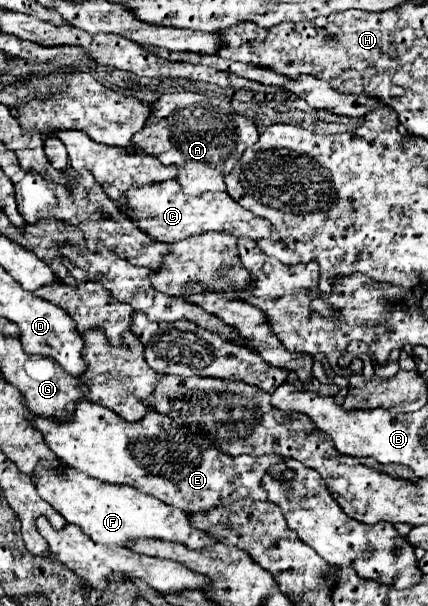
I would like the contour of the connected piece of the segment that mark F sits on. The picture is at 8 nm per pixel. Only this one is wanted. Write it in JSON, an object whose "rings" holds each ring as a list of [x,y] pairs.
{"rings":[[[42,466],[36,468],[34,484],[38,488],[38,494],[52,508],[56,508],[68,520],[68,524],[80,526],[82,532],[88,534],[98,544],[126,546],[126,542],[132,542],[132,540],[156,538],[156,540],[178,542],[192,550],[200,550],[200,548],[210,548],[212,544],[218,542],[216,536],[212,536],[210,532],[200,532],[192,528],[192,520],[186,512],[172,508],[154,496],[138,492],[132,486],[106,484],[70,466],[66,468],[68,472],[62,472],[62,474],[58,474],[56,470],[42,468]]]}

